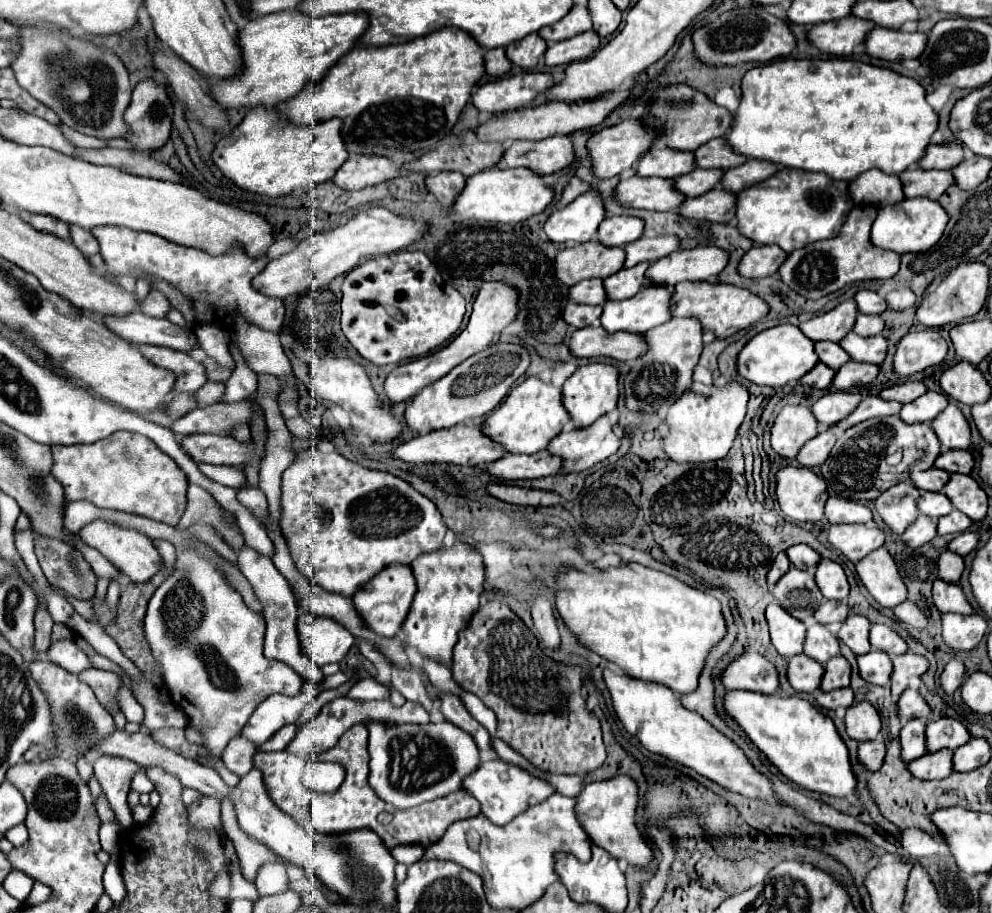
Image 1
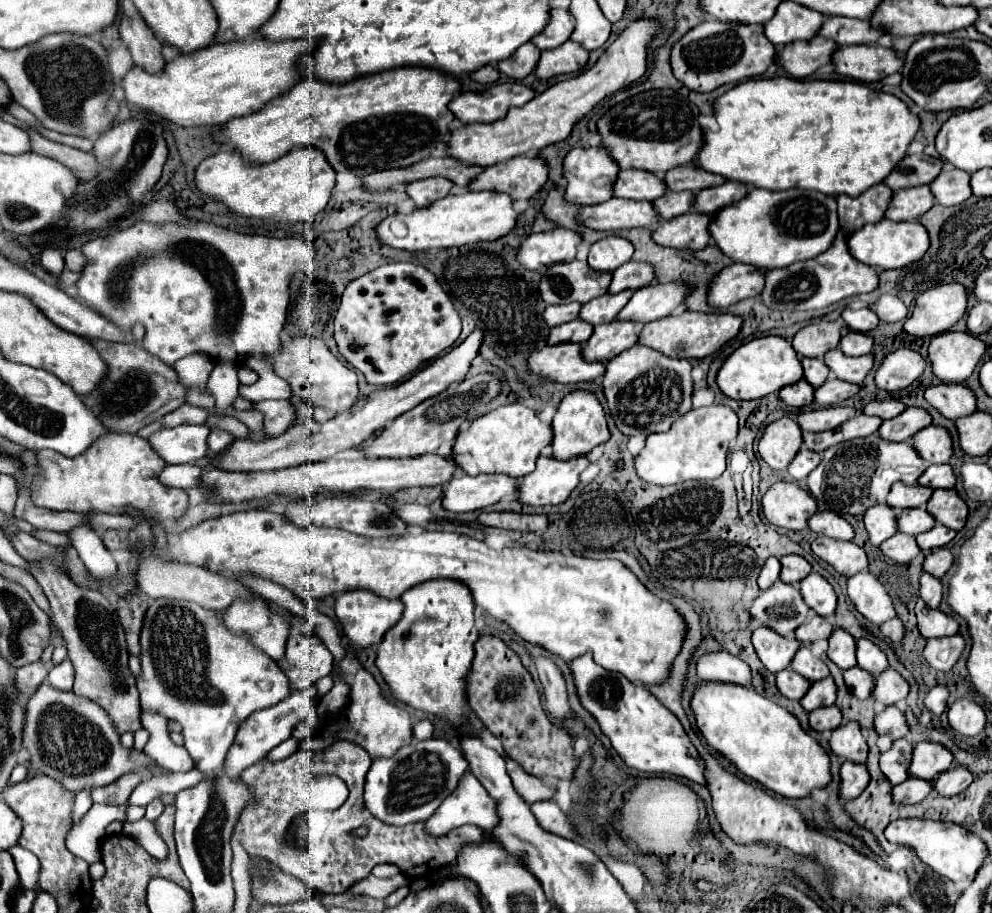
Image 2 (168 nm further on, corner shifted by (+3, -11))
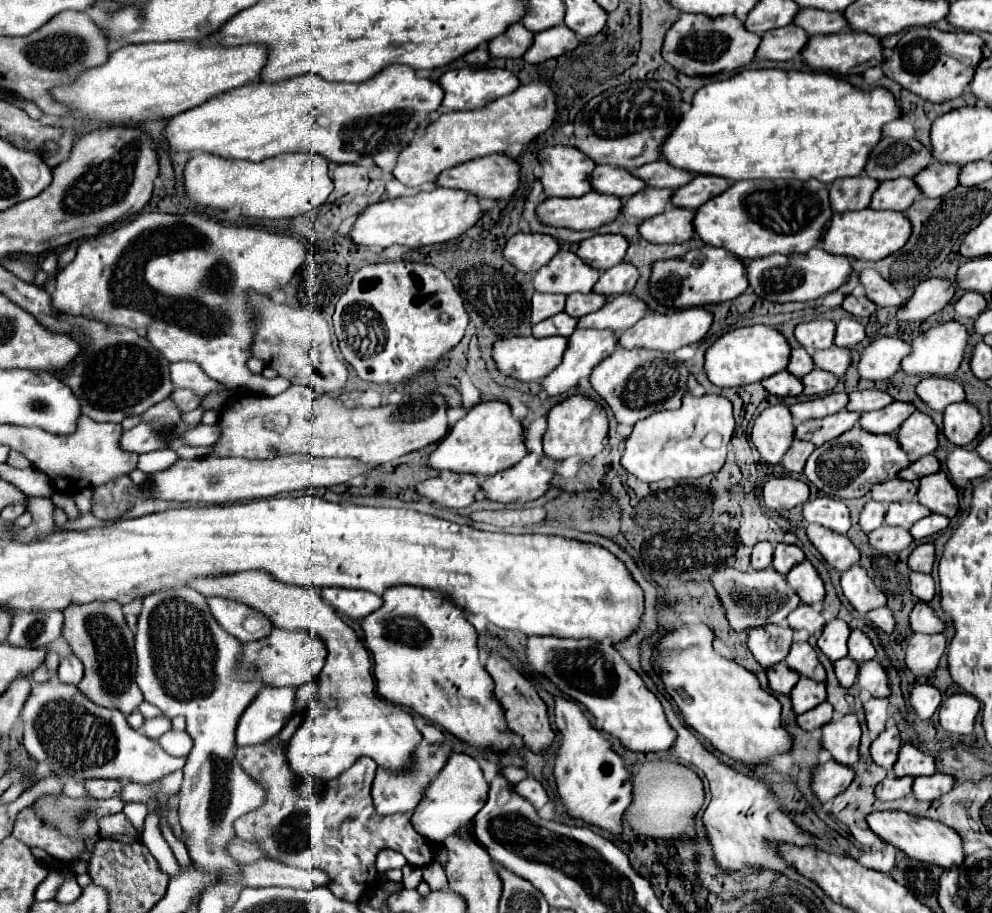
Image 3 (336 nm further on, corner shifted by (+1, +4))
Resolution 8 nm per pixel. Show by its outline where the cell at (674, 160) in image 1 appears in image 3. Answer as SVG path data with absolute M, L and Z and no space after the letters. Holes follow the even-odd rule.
M597 165L591 177L591 185L599 193L617 195L621 199L631 197L633 193L639 193L645 189L645 181L635 177L633 173L613 167L613 165Z

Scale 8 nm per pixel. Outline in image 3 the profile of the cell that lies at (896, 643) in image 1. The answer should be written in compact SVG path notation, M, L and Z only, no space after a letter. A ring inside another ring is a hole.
M853 629L851 631L851 637L849 637L849 657L857 663L861 661L869 661L875 657L875 647L871 643L871 639L859 631L859 629Z

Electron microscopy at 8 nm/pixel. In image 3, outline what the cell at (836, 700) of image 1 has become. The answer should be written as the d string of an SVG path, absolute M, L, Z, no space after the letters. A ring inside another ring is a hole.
M825 701L825 703L821 703L821 705L809 709L807 713L799 715L799 717L797 717L797 723L799 723L801 729L805 729L805 731L813 731L813 729L823 727L825 723L829 723L831 717L833 717L833 705Z

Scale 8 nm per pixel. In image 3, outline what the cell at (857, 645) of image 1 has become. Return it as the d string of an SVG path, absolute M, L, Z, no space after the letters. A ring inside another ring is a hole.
M833 619L823 627L823 633L821 633L817 645L831 661L843 659L847 655L849 633L851 633L851 629L843 619Z

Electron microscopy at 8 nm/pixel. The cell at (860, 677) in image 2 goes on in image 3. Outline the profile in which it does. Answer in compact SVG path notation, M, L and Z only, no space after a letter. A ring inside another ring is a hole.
M843 657L843 659L835 661L833 667L835 667L835 675L837 675L841 687L853 687L853 683L857 679L857 673L859 673L859 665L853 659Z

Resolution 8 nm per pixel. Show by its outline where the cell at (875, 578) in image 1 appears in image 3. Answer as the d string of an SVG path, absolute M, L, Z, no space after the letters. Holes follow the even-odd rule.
M853 565L841 575L841 587L851 605L863 615L887 605L885 593L873 583L873 579L861 565Z

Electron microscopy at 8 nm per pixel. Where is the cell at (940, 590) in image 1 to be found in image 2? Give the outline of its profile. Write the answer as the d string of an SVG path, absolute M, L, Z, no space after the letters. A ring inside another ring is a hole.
M921 600L915 606L915 616L917 616L917 628L919 634L925 638L941 638L941 636L953 636L959 630L959 624L955 618L927 608Z

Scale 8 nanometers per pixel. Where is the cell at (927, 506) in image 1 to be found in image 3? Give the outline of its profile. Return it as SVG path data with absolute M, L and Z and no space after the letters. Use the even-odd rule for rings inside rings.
M917 499L899 501L899 503L889 505L887 515L885 515L885 523L911 529L919 519L923 519L927 515L931 515L931 511L925 505L921 505Z

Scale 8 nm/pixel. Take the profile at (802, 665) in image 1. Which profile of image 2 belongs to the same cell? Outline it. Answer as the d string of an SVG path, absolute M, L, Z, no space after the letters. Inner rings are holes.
M789 668L781 670L775 676L775 684L777 684L777 690L789 700L801 700L801 696L805 696L805 692L807 692L807 686L811 686L811 682L807 682L805 678L801 678L799 674L795 674Z

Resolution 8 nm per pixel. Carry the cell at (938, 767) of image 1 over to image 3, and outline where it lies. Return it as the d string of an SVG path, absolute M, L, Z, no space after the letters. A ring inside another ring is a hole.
M897 777L897 779L885 779L881 785L877 785L875 793L881 801L901 799L913 791L913 777Z

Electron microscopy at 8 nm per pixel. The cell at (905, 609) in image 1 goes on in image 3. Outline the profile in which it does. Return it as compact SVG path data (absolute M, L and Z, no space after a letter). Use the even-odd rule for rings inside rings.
M879 607L879 609L869 611L867 619L885 633L891 633L895 627L895 617L893 617L893 611L889 607Z

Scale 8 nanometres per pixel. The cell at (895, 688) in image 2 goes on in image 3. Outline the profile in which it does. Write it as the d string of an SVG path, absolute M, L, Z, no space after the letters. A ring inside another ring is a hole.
M877 659L865 661L863 665L859 665L859 675L857 675L855 687L869 691L873 697L889 697L891 695L887 669Z

